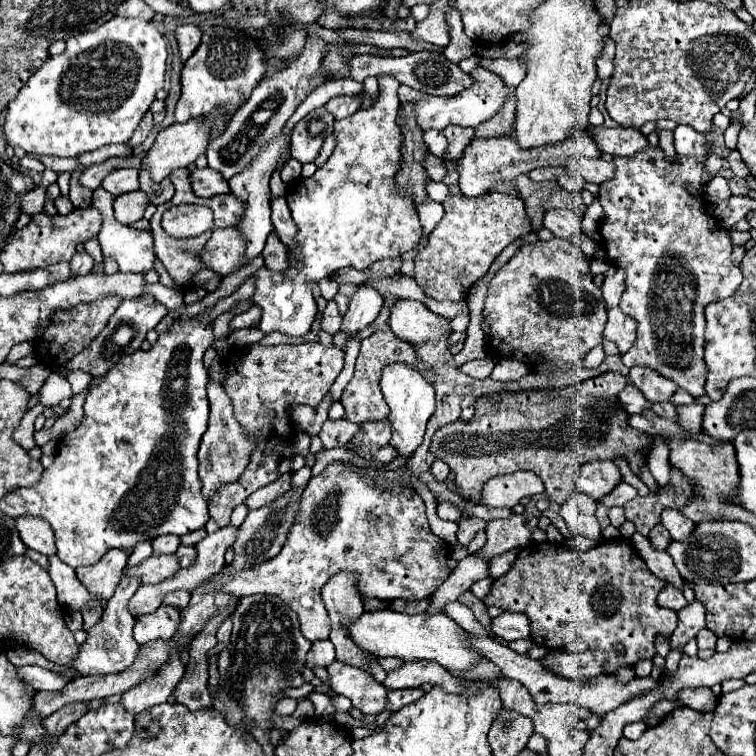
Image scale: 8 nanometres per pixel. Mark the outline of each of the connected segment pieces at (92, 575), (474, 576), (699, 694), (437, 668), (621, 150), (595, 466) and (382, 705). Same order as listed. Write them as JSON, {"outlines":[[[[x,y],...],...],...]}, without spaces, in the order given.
{"outlines":[[[[112,548],[102,556],[102,560],[98,564],[92,564],[88,568],[76,568],[76,576],[90,594],[94,594],[106,602],[112,598],[122,574],[124,574],[126,562],[128,562],[128,552],[120,550],[120,548]]],[[[468,554],[464,560],[460,560],[456,570],[448,576],[448,580],[432,594],[432,606],[430,606],[428,614],[442,612],[446,602],[456,600],[474,582],[488,578],[488,568],[490,568],[490,562],[486,558],[482,558],[480,554],[474,554],[474,556]]],[[[706,686],[700,690],[684,690],[684,694],[680,694],[680,700],[700,712],[712,712],[718,704],[718,696]]],[[[428,660],[404,662],[400,668],[386,672],[384,686],[388,690],[398,690],[398,688],[418,688],[426,682],[442,686],[444,690],[454,692],[454,694],[464,692],[464,688],[460,686],[460,680],[456,676],[446,672],[438,662],[428,662]]],[[[590,126],[590,130],[592,130],[592,134],[596,134],[596,142],[600,142],[600,150],[604,154],[632,156],[650,146],[648,138],[640,132],[640,128],[624,128],[624,126],[594,128],[594,126]]],[[[612,460],[582,464],[576,476],[578,488],[594,500],[600,500],[602,496],[606,496],[620,480],[622,480],[622,474]]],[[[332,662],[328,666],[330,686],[336,694],[352,700],[352,706],[362,714],[382,714],[388,704],[388,690],[372,678],[372,674],[362,668],[354,668],[342,662]]]]}

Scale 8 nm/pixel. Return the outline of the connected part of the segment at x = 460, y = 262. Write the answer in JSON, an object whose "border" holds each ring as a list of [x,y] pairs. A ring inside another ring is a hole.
{"border":[[[488,192],[476,198],[450,194],[444,202],[444,218],[432,230],[424,248],[416,254],[412,278],[428,298],[438,302],[460,302],[468,288],[478,282],[496,260],[496,256],[514,240],[528,234],[528,216],[522,198]]]}

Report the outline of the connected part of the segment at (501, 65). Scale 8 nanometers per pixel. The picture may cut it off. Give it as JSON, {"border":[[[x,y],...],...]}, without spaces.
{"border":[[[520,56],[510,58],[510,60],[508,58],[498,58],[498,60],[482,58],[480,66],[498,74],[506,82],[506,86],[512,86],[512,88],[516,88],[524,80],[524,60]]]}

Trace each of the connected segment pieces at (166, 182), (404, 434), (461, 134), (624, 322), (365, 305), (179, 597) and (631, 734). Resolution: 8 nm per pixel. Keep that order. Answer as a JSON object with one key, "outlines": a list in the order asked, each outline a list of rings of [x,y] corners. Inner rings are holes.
{"outlines":[[[[140,170],[140,190],[148,194],[150,204],[154,204],[154,206],[164,204],[174,196],[174,186],[172,186],[170,178],[164,178],[162,182],[152,182],[152,178],[146,170]]],[[[404,364],[388,366],[388,370],[384,370],[384,374],[382,374],[380,386],[382,386],[384,400],[390,406],[390,416],[388,416],[388,420],[392,424],[390,446],[398,450],[400,458],[408,458],[422,444],[426,422],[436,410],[434,388],[430,386],[430,382],[426,382],[422,378],[422,374],[418,370],[412,370],[410,366],[404,366]]],[[[448,126],[444,130],[444,136],[448,140],[448,148],[446,148],[446,154],[444,154],[444,160],[452,160],[456,162],[464,148],[472,142],[472,136],[474,136],[474,128],[464,128],[464,126]]],[[[608,308],[604,338],[612,340],[620,348],[620,354],[626,354],[636,342],[636,322],[630,316],[626,316],[620,308]]],[[[360,284],[356,288],[356,292],[350,296],[350,306],[342,320],[342,332],[352,334],[352,332],[358,332],[364,326],[372,324],[382,308],[382,302],[384,300],[374,286]]],[[[174,590],[174,592],[168,592],[162,600],[162,604],[170,604],[170,606],[188,606],[188,600],[190,600],[190,592],[186,590]]],[[[634,722],[634,724],[628,724],[628,726],[624,728],[624,736],[630,738],[630,740],[638,740],[638,738],[644,734],[646,728],[648,728],[646,722]]]]}

